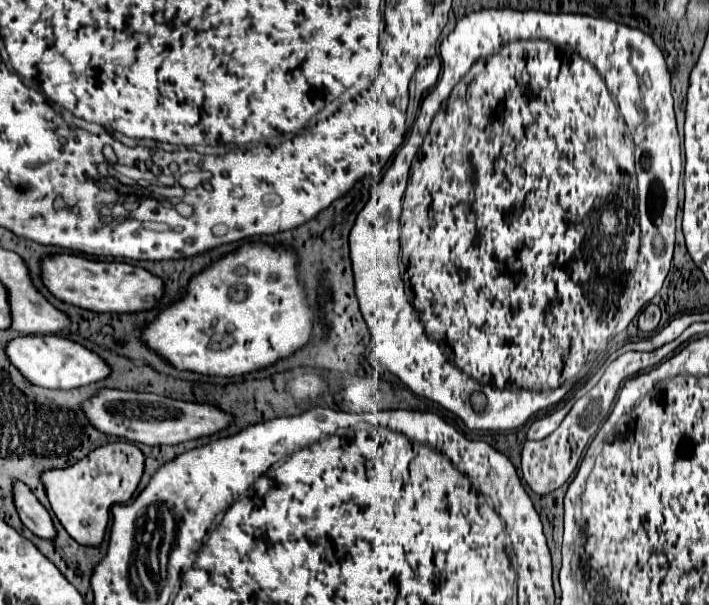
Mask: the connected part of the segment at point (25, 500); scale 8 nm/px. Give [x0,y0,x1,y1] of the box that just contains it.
[14,483,56,541]

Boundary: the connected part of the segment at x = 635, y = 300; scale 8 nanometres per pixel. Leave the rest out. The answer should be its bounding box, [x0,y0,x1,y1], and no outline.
[348,9,684,431]

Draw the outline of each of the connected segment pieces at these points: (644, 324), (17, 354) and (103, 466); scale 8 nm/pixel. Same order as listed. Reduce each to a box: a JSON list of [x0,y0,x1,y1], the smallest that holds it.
[[638,305,660,331],[8,335,112,389],[44,443,144,547]]

